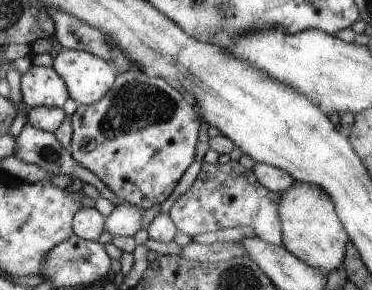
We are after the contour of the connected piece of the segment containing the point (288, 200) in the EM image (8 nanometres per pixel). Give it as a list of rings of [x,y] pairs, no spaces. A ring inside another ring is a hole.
[[[294,181],[281,195],[278,213],[282,228],[282,246],[297,259],[327,273],[341,267],[350,238],[338,217],[330,194],[318,185]]]

